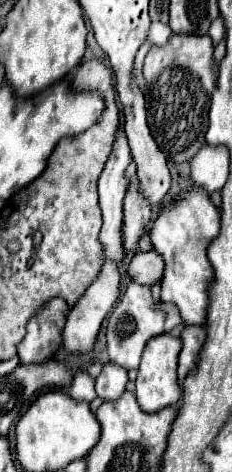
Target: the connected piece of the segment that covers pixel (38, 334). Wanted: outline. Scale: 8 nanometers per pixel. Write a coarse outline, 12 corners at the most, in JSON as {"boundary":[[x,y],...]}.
{"boundary":[[54,298],[28,320],[22,364],[40,364],[62,346],[66,302]]}

